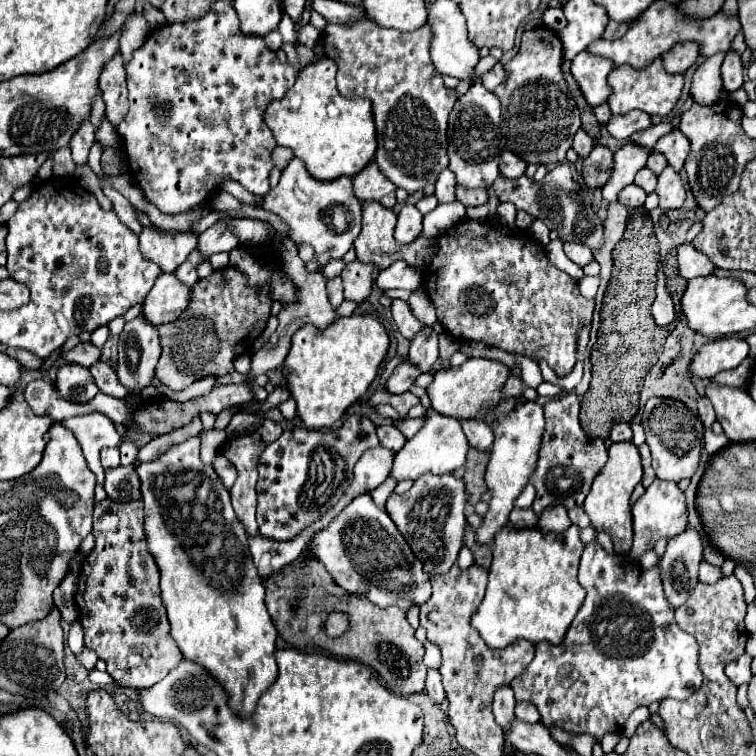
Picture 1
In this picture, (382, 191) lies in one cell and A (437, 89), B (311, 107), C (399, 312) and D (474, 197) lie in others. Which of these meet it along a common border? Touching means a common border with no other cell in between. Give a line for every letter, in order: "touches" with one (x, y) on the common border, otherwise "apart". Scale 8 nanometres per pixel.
A: touches (384, 174)
B: touches (362, 169)
C: apart
D: apart

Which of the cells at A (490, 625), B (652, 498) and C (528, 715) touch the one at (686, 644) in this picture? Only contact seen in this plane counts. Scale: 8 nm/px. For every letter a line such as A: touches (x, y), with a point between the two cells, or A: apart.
A: touches (579, 606)
B: touches (631, 559)
C: touches (534, 706)

